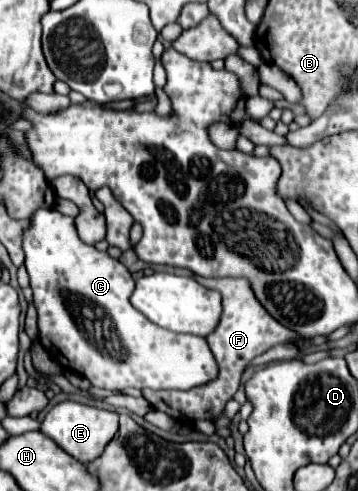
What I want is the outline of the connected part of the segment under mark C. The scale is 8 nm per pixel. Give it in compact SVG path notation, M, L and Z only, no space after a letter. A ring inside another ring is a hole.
M37 210L23 230L23 252L25 268L31 278L33 302L39 314L39 342L59 366L77 372L93 386L111 392L121 388L189 390L215 378L217 366L205 338L167 332L133 308L129 296L135 282L129 270L107 252L81 242L71 216L65 216L59 210Z

